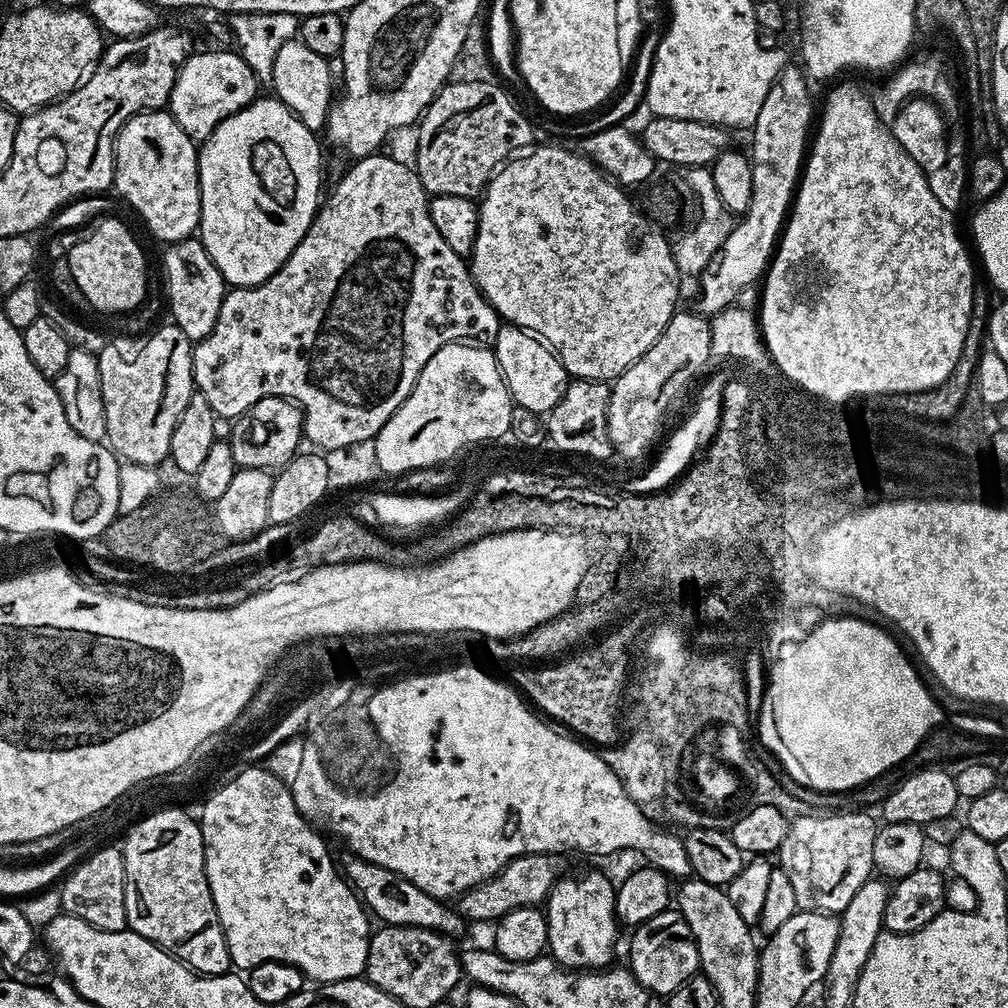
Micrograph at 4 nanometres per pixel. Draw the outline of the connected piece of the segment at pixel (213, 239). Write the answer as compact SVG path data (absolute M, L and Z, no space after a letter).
M257 98L252 101L251 104L246 105L242 110L238 110L235 112L230 118L226 118L224 121L221 122L217 128L209 134L208 139L203 141L199 145L198 148L198 163L200 166L200 226L198 229L198 239L201 244L203 244L204 249L206 250L206 254L210 254L210 258L214 262L214 266L218 266L218 270L222 274L222 278L224 279L225 285L231 286L232 288L253 288L255 284L261 284L262 282L266 282L270 277L273 276L277 270L282 267L286 261L290 258L290 254L295 248L298 246L298 242L302 242L302 238L306 234L306 230L312 224L312 219L316 216L316 210L318 205L321 203L322 200L322 192L320 196L320 144L318 141L317 133L311 132L308 127L306 127L297 116L293 114L283 104L280 100L275 98L269 98L269 100L263 100L263 98Z

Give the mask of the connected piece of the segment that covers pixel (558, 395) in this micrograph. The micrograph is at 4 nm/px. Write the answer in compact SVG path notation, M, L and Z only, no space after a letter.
M505 323L498 330L494 341L494 351L496 361L500 367L500 373L504 379L504 385L508 387L508 393L512 395L512 403L518 407L525 407L537 414L547 414L562 398L562 394L568 389L570 377L568 371L562 366L562 362L557 358L555 352L540 339L539 336L525 332L516 324Z

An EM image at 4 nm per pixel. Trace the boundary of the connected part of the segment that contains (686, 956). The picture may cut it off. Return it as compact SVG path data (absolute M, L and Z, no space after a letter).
M669 910L654 914L654 918L635 925L631 932L632 941L628 944L627 963L634 978L647 992L667 998L674 990L682 987L691 976L697 975L700 955L696 949L696 940L679 911Z

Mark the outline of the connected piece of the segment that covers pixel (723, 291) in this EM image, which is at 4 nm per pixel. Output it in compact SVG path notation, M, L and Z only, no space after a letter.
M785 66L774 78L762 110L758 110L756 123L750 129L752 135L752 197L747 212L726 238L710 266L698 278L700 284L699 311L712 318L726 308L733 307L739 295L749 291L767 273L768 265L778 247L786 217L794 203L794 193L806 163L806 149L814 128L812 96L808 93L809 77L803 67Z

